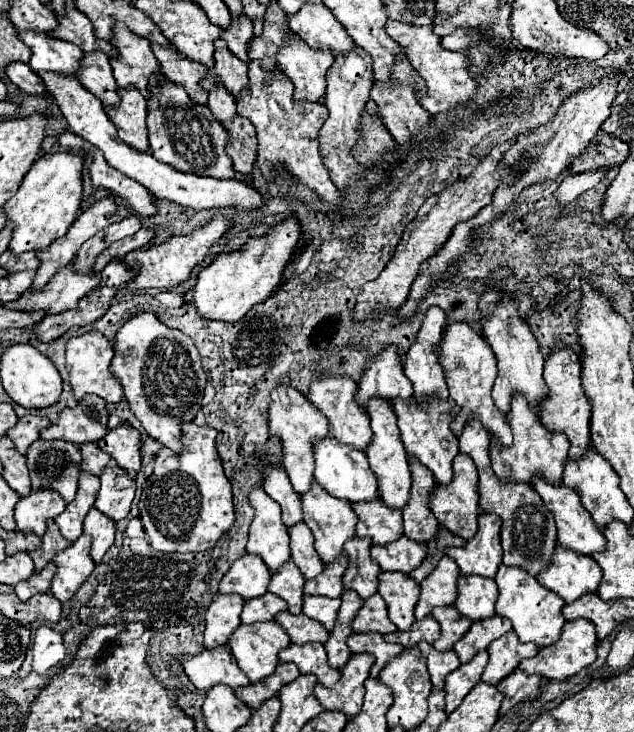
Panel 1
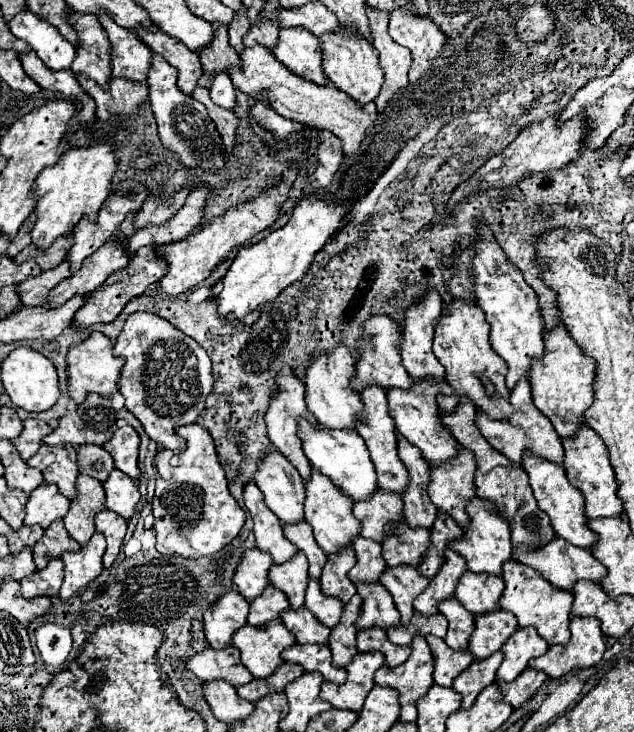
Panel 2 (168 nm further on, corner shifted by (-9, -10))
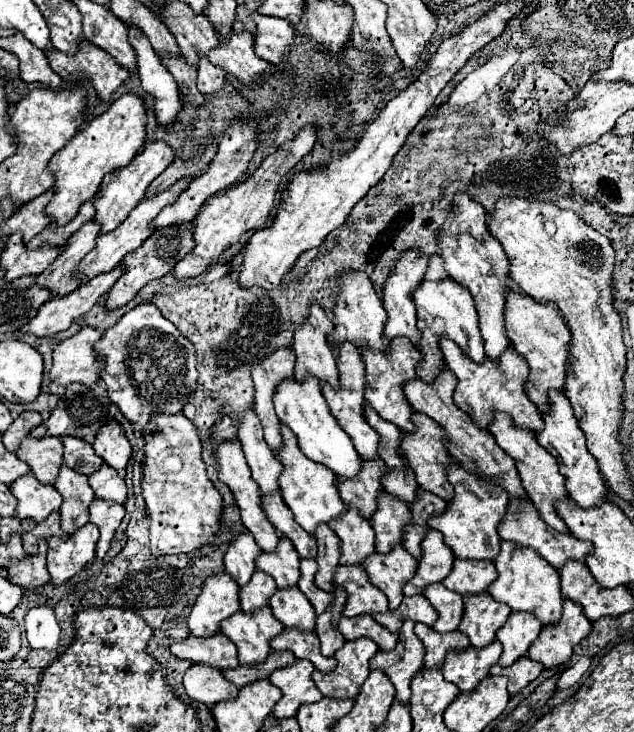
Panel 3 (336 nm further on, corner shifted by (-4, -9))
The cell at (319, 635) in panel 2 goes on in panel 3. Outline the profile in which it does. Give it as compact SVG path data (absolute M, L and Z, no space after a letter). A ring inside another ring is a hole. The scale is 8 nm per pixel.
M286 587L276 589L276 593L270 597L270 607L274 617L284 627L298 627L298 629L314 629L316 625L316 613L312 603L298 591L298 587Z

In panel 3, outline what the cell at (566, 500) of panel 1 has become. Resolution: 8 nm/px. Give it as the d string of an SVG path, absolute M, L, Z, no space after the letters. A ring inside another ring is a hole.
M498 415L498 419L494 419L494 423L490 425L490 433L494 435L496 443L516 461L516 469L522 481L522 487L528 495L528 499L534 503L534 507L538 509L540 517L554 527L560 533L566 533L568 527L566 523L558 517L556 509L554 509L554 501L568 497L566 489L564 489L564 477L558 471L558 463L556 459L542 447L538 445L538 441L534 439L532 431L522 431L522 427L514 427L514 423L510 423L510 415Z

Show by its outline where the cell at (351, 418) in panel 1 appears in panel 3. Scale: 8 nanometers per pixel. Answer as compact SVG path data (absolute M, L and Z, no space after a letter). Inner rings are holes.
M318 303L310 305L308 321L294 331L292 349L296 353L294 375L296 379L304 379L306 373L312 373L320 379L320 383L330 383L338 387L338 369L336 357L330 349L332 341L332 321L326 311Z

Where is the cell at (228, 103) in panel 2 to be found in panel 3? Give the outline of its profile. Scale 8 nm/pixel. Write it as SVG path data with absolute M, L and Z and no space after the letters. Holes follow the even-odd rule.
M204 53L198 55L198 79L196 79L196 83L198 83L198 91L204 95L214 93L224 83L224 71L218 65L212 65Z

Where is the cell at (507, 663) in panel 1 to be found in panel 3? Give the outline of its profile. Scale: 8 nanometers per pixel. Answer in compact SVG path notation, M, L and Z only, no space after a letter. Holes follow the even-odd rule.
M512 611L508 621L496 633L498 641L504 645L504 651L498 663L502 667L508 667L518 657L524 657L530 645L534 643L534 639L538 637L540 629L542 629L542 623L538 623L534 615L524 613L524 611Z

